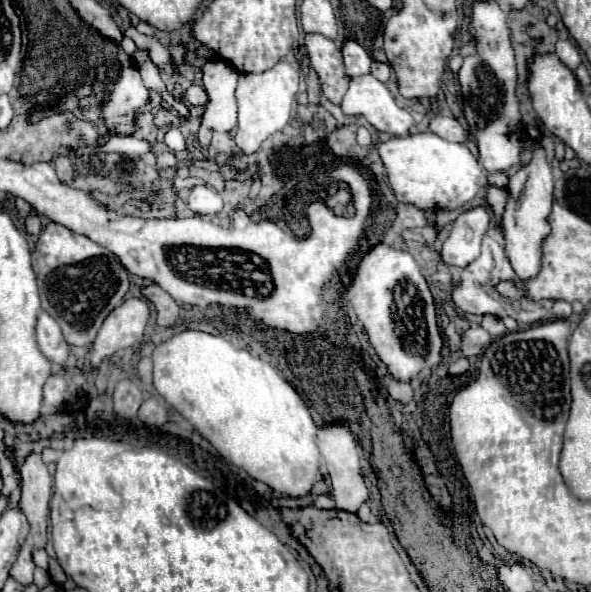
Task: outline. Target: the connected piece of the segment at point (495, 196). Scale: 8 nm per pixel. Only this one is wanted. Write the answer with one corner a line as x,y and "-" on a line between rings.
488,186
486,204
488,204
488,208
492,210
492,216
494,216
494,228
500,232
500,220
504,216
504,208
508,204
508,190
498,188
498,186

